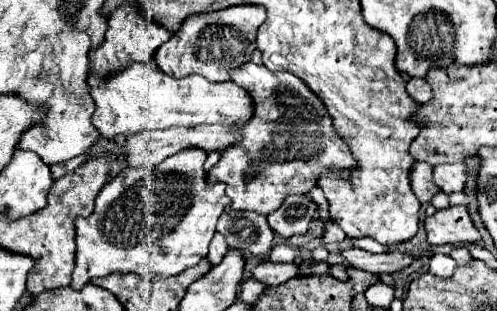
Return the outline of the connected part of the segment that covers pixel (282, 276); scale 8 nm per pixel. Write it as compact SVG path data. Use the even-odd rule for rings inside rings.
M263 260L253 270L253 278L265 286L279 286L295 276L297 276L297 266L293 262L291 264L273 264L269 260Z

